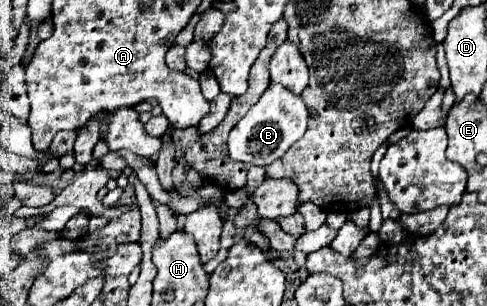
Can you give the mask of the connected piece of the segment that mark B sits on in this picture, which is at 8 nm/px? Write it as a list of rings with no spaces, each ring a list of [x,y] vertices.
[[[270,85],[260,97],[260,101],[254,107],[250,107],[246,117],[240,119],[230,131],[228,155],[234,161],[266,167],[278,157],[282,157],[292,147],[292,143],[296,143],[304,135],[308,117],[308,109],[298,95],[290,93],[282,85]]]

